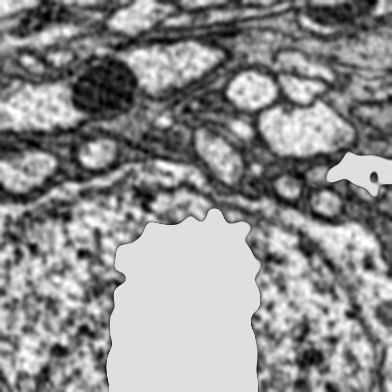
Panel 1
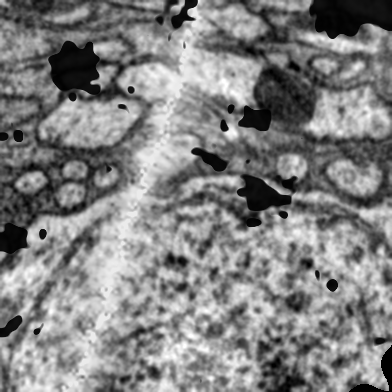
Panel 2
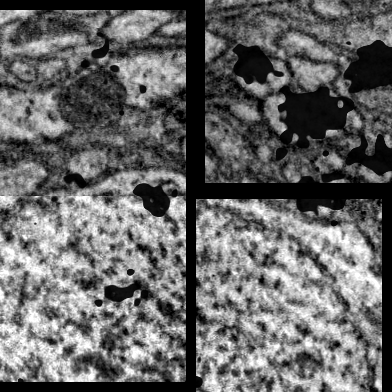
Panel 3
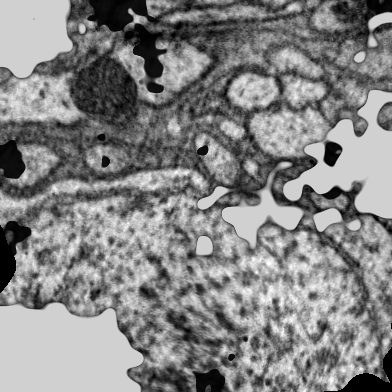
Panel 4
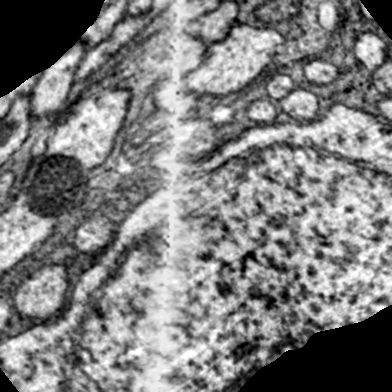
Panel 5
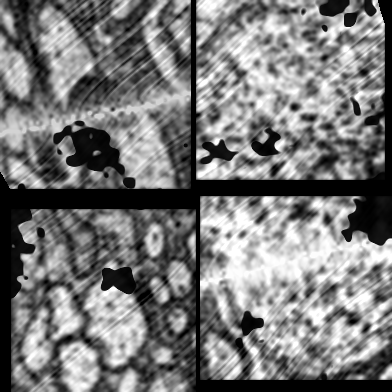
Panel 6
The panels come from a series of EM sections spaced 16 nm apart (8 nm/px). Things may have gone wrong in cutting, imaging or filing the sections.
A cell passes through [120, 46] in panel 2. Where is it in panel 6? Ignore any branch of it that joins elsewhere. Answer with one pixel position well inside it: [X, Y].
[36, 349]

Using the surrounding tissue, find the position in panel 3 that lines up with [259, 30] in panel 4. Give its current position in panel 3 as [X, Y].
[264, 14]

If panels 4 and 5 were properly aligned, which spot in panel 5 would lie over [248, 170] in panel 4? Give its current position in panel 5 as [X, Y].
[222, 119]

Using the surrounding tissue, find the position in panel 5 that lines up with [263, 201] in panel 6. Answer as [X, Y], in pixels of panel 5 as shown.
[217, 250]

